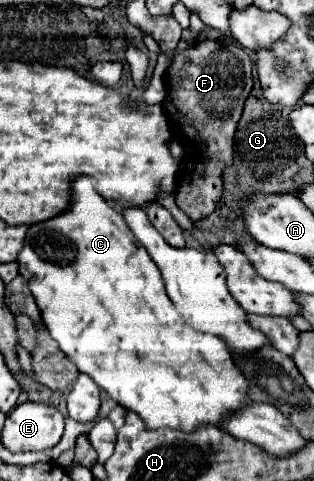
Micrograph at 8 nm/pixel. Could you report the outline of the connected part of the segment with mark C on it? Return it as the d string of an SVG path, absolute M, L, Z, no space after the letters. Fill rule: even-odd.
M73 176L71 178L71 202L67 206L67 210L63 210L61 214L39 222L39 224L31 224L23 250L17 256L17 264L19 264L19 274L25 278L25 282L29 284L29 290L41 310L41 318L45 328L49 330L51 338L57 340L59 348L65 352L65 356L79 368L79 372L85 372L93 378L93 382L103 388L115 402L119 402L121 406L137 412L145 426L149 430L155 428L181 428L181 430L193 430L201 424L215 424L219 426L221 418L225 414L229 414L231 410L237 410L237 406L243 406L245 402L251 402L245 392L249 382L243 378L243 374L235 368L233 358L225 346L225 342L213 334L205 334L199 330L193 330L191 326L187 326L181 316L177 314L177 310L173 308L173 302L169 300L163 280L161 280L161 272L159 268L153 264L151 256L145 252L145 248L137 242L137 238L133 236L133 232L129 230L129 226L125 224L125 220L121 218L121 212L117 212L117 208L113 208L101 194L95 192L93 188L93 180L89 176Z

